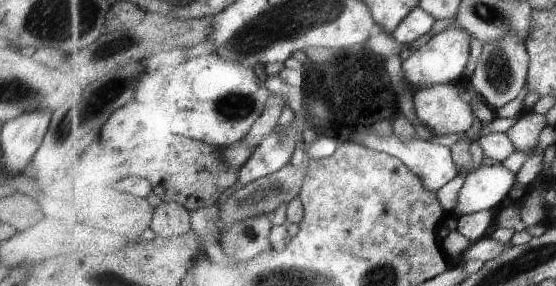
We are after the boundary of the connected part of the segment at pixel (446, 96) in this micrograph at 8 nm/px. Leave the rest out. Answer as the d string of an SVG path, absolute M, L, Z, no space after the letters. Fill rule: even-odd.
M452 83L419 88L414 100L418 118L437 136L466 134L477 120L474 104Z

